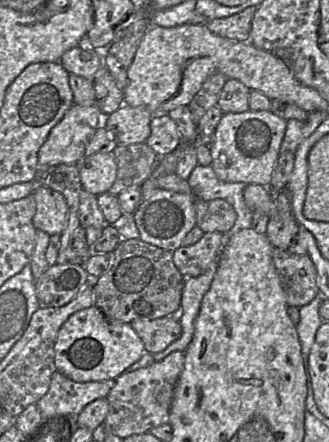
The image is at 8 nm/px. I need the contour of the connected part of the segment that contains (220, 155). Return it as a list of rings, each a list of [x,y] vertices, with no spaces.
[[[271,111],[224,113],[216,128],[213,142],[207,145],[216,176],[224,182],[269,186],[286,127],[287,120]]]

